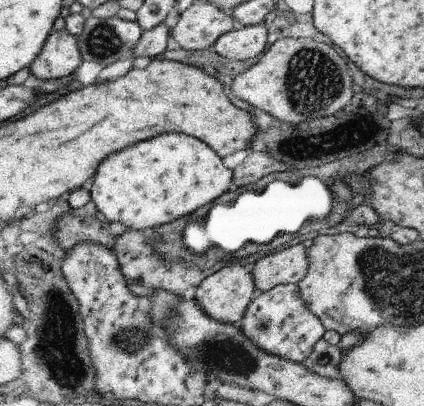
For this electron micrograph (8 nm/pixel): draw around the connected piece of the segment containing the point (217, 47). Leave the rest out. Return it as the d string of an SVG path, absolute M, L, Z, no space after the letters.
M237 26L231 32L219 36L219 40L211 46L217 56L223 56L227 60L249 60L263 52L267 40L267 26Z

